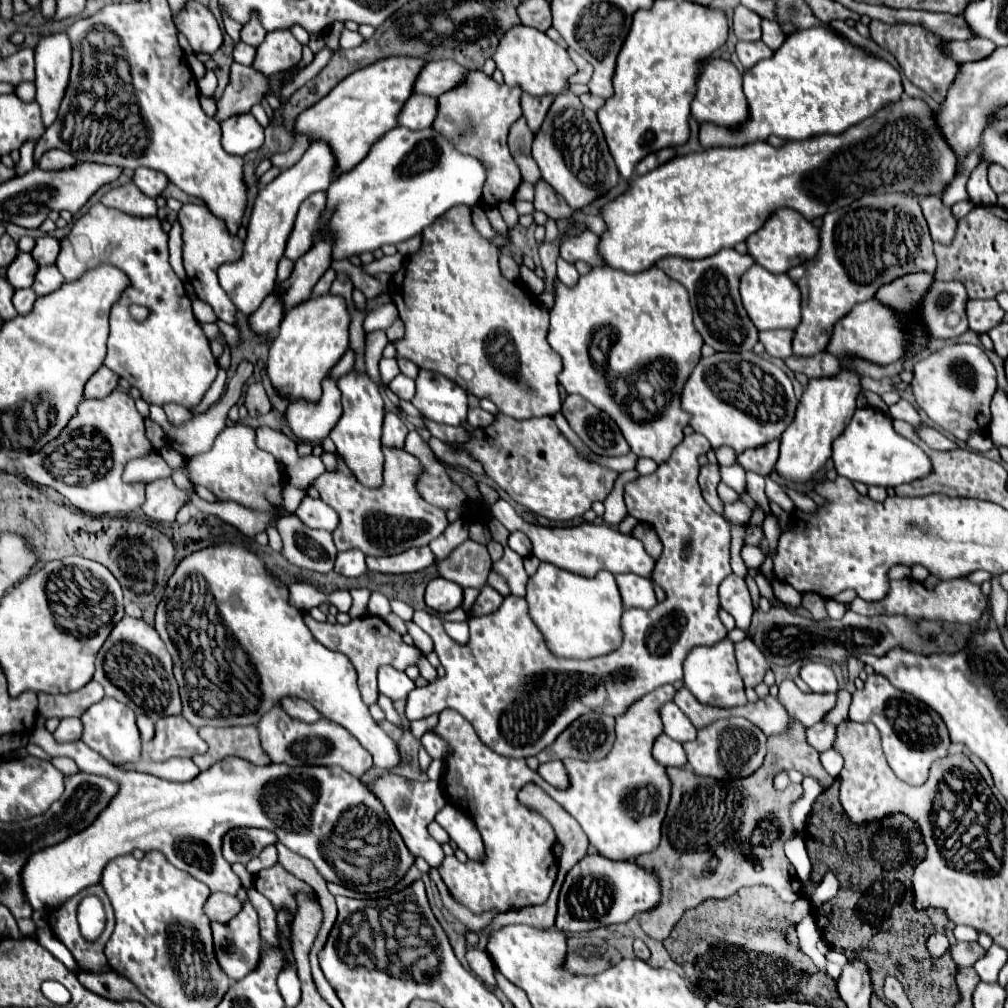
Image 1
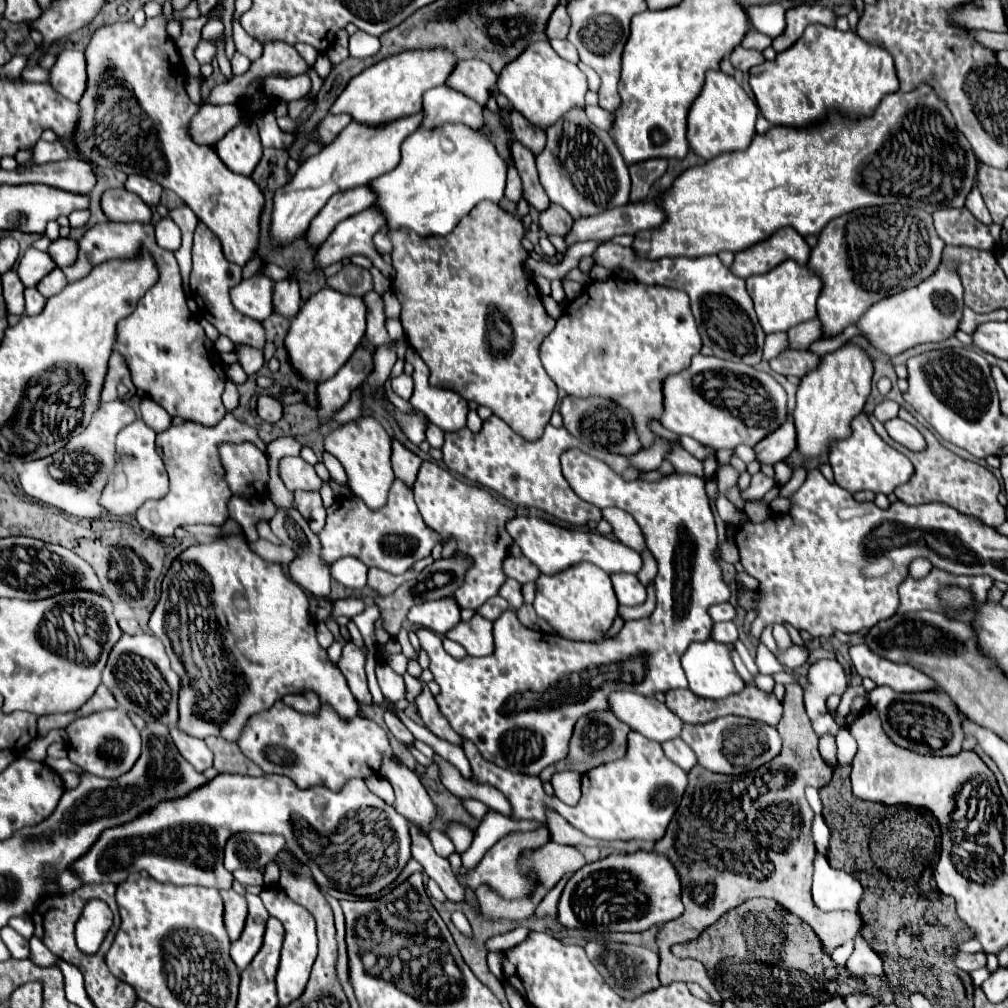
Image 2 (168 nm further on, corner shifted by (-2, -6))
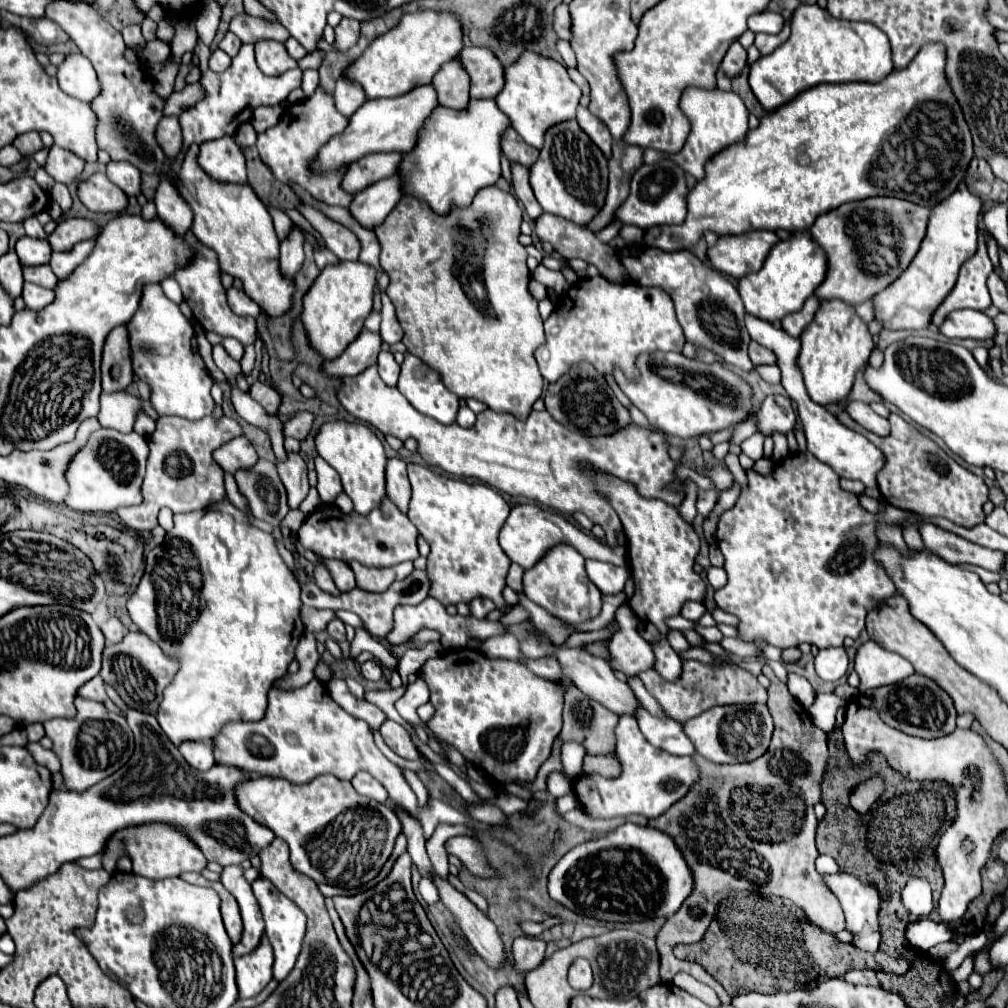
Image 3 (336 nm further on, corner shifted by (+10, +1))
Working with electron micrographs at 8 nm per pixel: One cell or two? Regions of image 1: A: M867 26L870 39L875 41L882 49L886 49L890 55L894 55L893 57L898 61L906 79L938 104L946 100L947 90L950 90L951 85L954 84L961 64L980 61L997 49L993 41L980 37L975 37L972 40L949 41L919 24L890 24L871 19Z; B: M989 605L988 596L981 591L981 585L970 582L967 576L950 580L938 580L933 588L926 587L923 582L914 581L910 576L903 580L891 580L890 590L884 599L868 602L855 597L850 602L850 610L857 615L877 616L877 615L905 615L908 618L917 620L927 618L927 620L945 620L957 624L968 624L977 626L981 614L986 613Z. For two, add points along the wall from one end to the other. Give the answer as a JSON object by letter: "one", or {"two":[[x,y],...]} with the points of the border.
{"A":{"two":[[949,41],[944,49],[961,63]]},"B":"one"}

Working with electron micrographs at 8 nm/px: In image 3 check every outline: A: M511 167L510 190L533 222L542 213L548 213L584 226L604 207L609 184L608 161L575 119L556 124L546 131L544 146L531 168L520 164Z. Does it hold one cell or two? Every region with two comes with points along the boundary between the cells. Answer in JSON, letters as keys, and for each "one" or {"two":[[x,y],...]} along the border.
{"A":{"two":[[529,169],[529,184],[536,201],[544,212]]}}

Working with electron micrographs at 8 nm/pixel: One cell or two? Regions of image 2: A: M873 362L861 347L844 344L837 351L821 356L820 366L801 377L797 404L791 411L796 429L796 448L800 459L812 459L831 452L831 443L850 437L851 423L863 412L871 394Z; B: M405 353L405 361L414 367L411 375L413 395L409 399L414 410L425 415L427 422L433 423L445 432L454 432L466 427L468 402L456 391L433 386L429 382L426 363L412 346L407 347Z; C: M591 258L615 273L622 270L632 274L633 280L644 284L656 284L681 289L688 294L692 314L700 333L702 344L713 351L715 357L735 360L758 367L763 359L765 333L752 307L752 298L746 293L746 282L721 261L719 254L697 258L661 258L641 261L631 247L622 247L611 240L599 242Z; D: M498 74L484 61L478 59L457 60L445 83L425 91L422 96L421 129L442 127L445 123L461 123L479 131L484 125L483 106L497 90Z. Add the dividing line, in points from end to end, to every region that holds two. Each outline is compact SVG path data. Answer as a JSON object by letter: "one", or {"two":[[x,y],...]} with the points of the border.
{"A":"one","B":"one","C":"one","D":{"two":[[442,84],[457,90],[482,106]]}}

